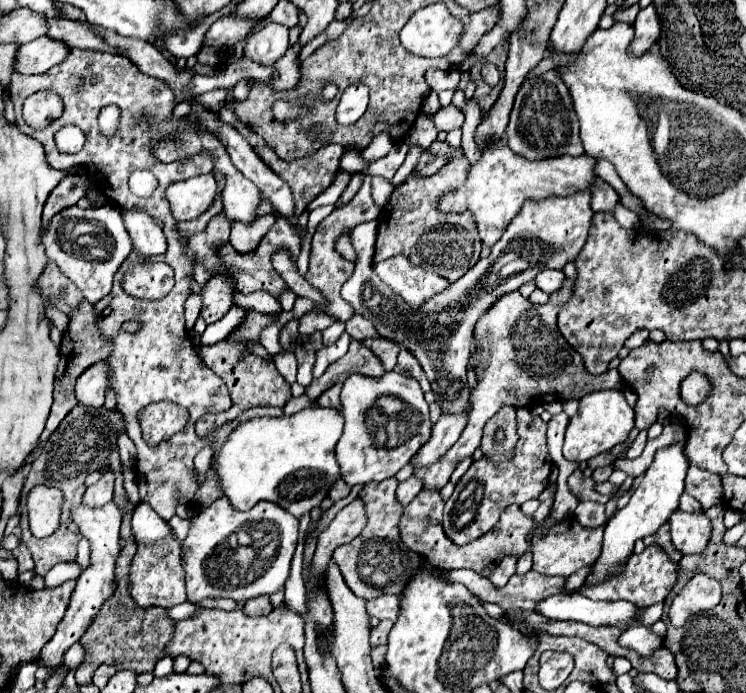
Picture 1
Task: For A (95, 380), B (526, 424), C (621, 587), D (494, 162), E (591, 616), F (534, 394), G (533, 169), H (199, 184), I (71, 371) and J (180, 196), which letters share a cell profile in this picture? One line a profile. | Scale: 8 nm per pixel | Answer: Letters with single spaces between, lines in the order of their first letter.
A
B
C
D G
E
F
H J
I

